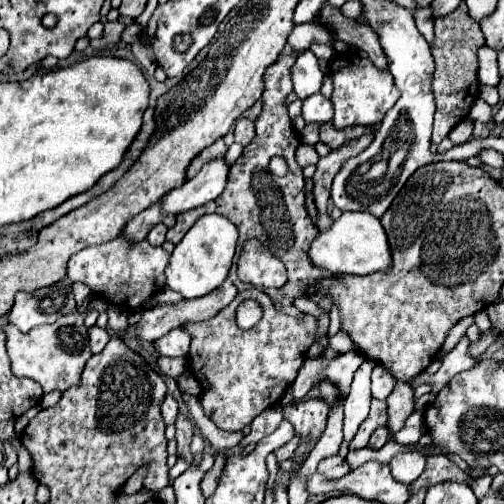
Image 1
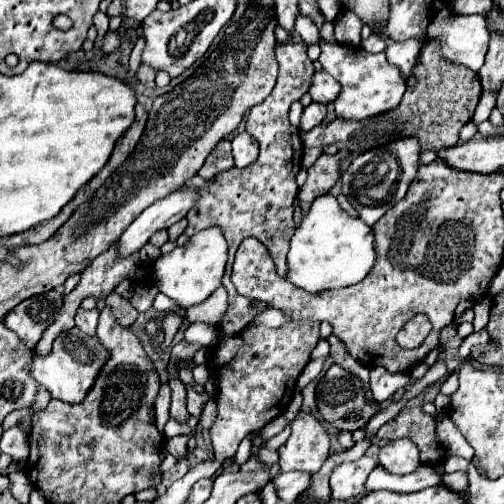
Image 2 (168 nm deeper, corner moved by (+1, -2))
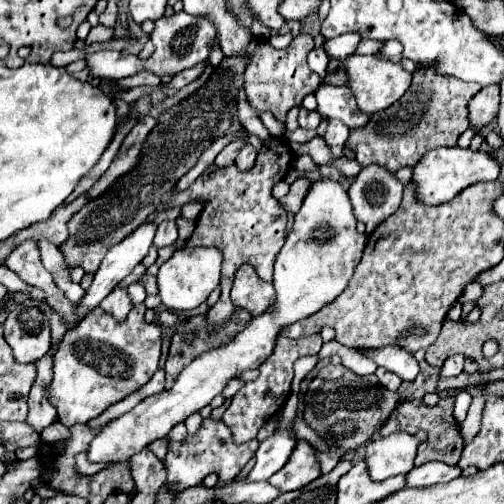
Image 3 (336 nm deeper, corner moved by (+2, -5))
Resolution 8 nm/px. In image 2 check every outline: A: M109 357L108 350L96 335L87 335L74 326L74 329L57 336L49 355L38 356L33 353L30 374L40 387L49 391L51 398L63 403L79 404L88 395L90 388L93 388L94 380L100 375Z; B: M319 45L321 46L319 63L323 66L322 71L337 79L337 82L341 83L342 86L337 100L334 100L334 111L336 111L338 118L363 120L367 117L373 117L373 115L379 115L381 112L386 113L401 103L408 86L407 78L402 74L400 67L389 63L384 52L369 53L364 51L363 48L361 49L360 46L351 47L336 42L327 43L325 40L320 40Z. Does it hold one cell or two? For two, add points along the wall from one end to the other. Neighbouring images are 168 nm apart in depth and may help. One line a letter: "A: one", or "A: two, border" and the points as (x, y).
A: one
B: one

